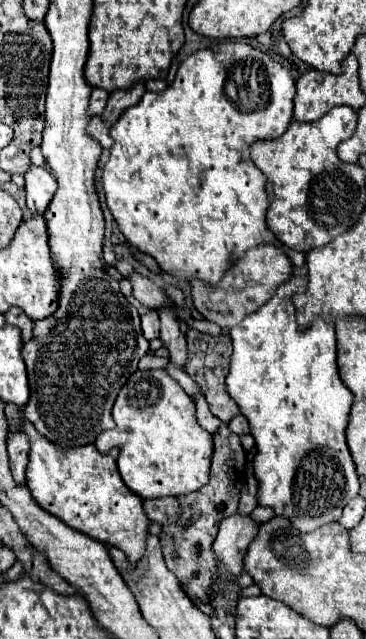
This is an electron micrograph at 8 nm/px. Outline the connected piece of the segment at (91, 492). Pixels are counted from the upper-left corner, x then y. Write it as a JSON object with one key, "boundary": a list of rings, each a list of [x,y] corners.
{"boundary":[[[24,422],[22,432],[30,440],[26,486],[30,488],[40,508],[54,514],[70,528],[76,528],[78,532],[84,532],[94,540],[108,542],[110,546],[120,548],[128,556],[128,560],[136,564],[136,560],[140,560],[140,556],[144,554],[144,540],[150,520],[144,514],[140,496],[132,494],[132,490],[126,488],[118,474],[118,450],[100,454],[94,444],[62,448],[40,436],[40,432],[36,432],[30,422]]]}

